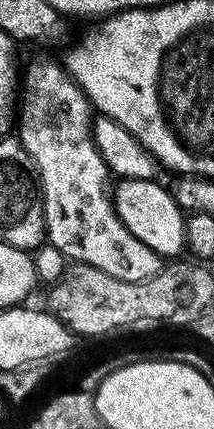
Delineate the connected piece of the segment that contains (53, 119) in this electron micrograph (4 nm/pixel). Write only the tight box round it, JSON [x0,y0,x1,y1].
[18,57,160,281]

